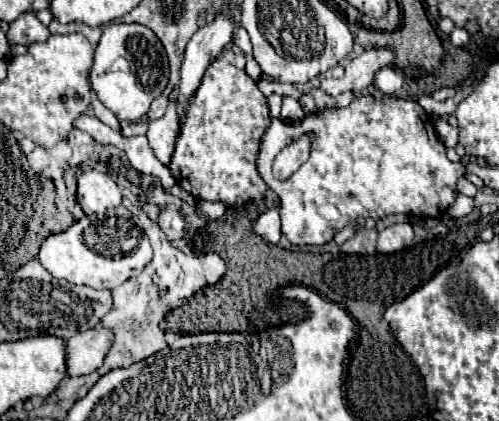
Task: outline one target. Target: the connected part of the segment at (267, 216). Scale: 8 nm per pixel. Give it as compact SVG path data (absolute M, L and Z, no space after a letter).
M273 208L273 210L267 210L263 212L255 226L253 226L255 234L259 234L263 240L271 242L271 244L277 244L279 238L281 238L281 220L279 220L279 210Z

